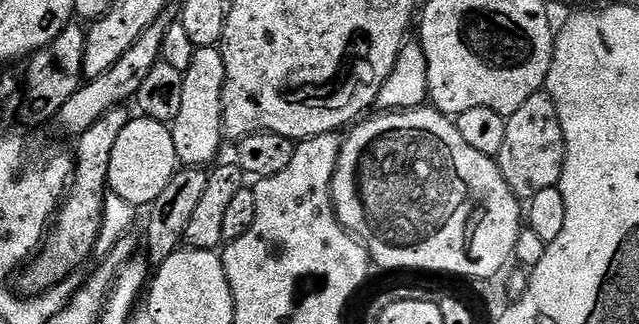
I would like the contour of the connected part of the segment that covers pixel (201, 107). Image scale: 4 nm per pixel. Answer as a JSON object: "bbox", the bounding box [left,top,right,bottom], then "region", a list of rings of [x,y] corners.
{"bbox":[172,46,224,168],"region":[[[199,46],[192,56],[191,66],[183,73],[184,96],[180,99],[180,116],[172,123],[176,156],[186,168],[206,168],[215,161],[224,143],[222,128],[222,89],[224,60],[218,46]]]}

